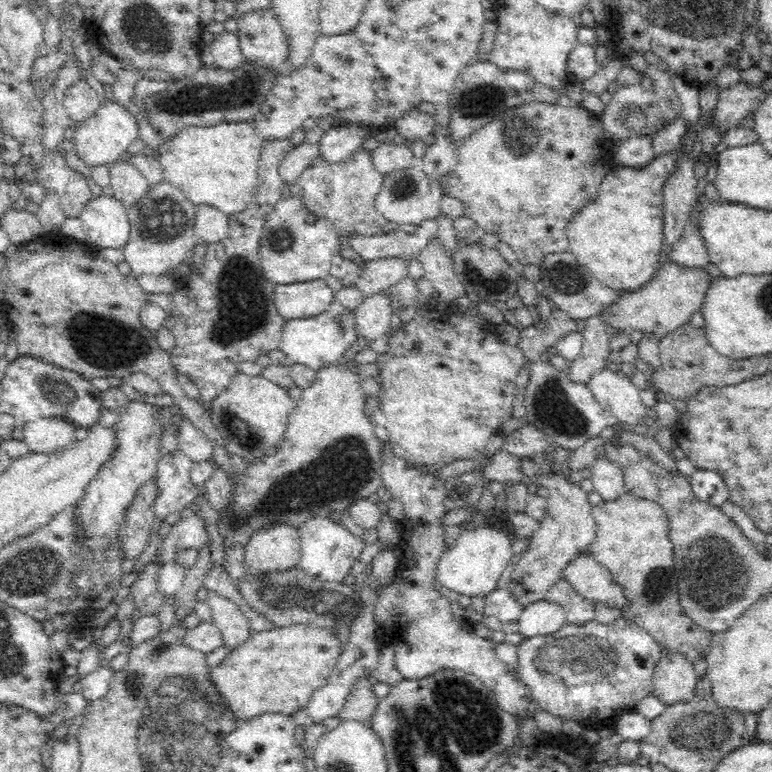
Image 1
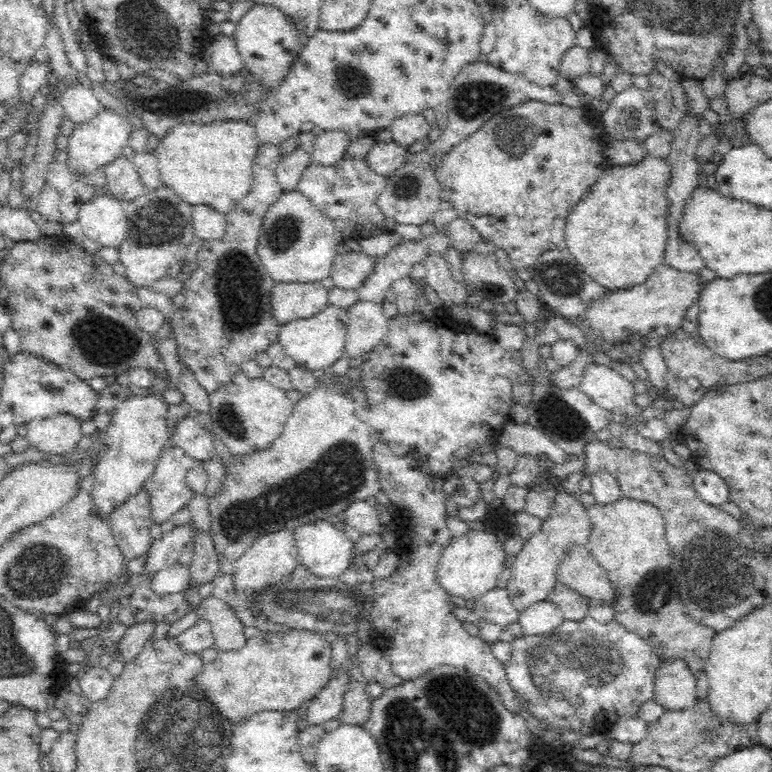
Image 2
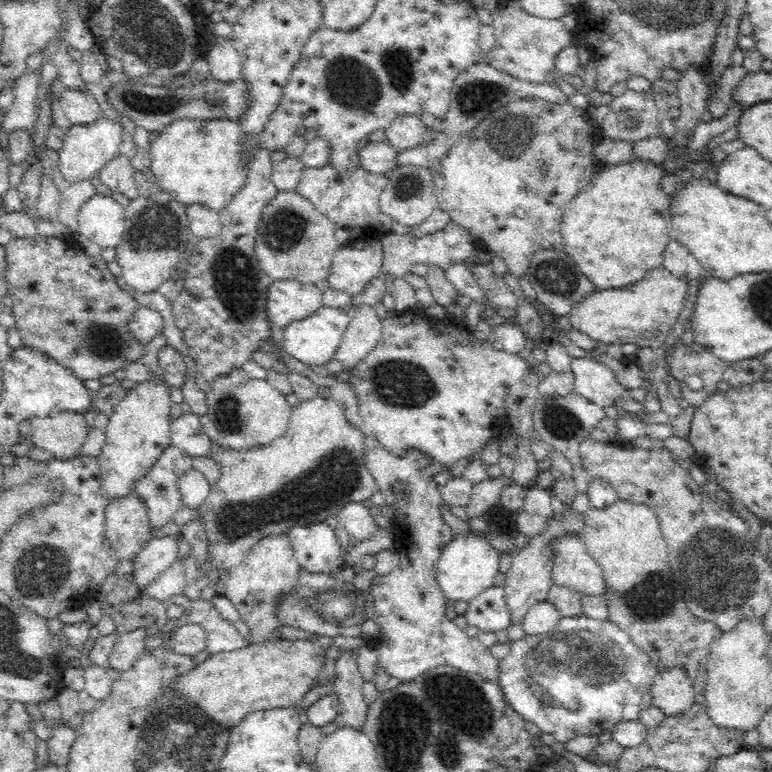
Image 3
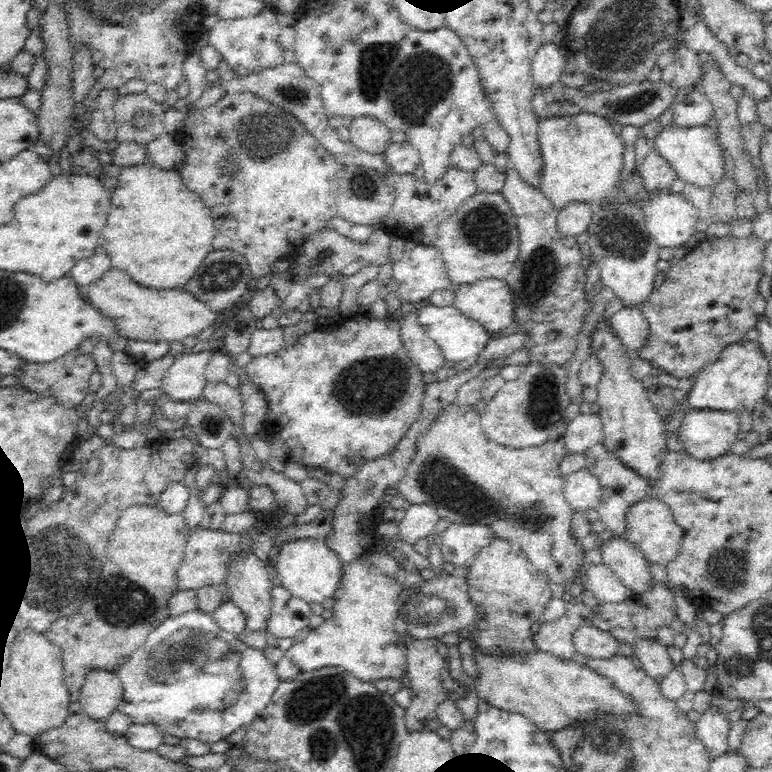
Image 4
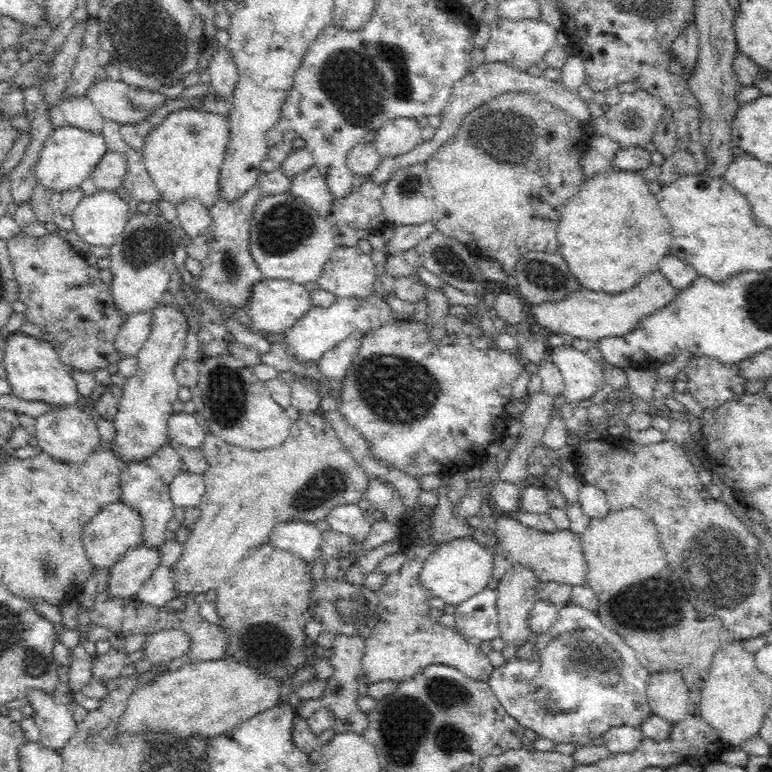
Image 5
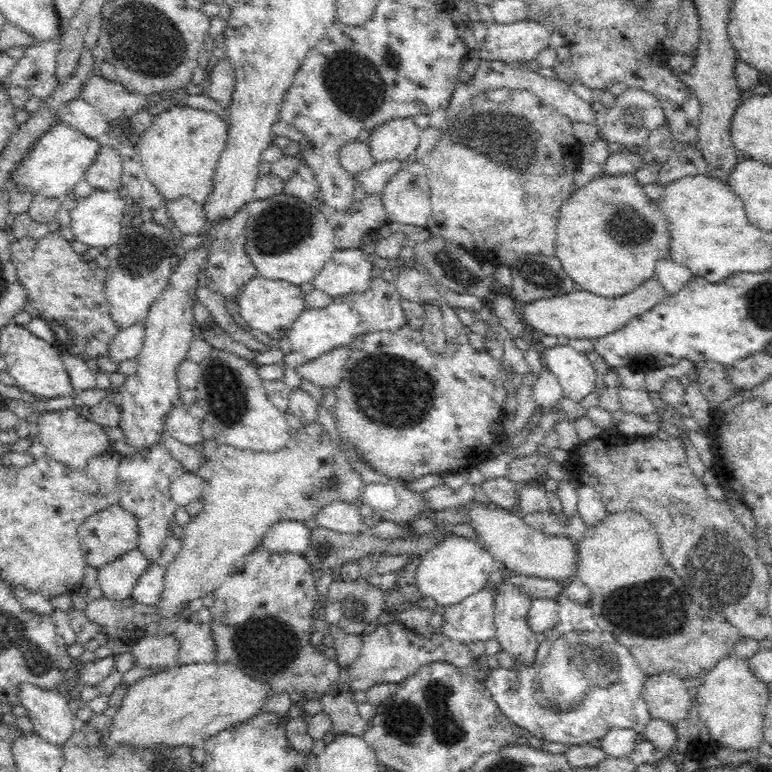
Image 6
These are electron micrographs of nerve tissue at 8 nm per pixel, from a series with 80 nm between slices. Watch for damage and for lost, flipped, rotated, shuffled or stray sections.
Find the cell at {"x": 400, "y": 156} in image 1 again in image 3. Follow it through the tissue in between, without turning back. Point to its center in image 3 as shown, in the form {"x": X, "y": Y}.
{"x": 381, "y": 158}

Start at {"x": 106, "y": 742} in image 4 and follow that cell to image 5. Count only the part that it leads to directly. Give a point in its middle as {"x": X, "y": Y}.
{"x": 693, "y": 742}

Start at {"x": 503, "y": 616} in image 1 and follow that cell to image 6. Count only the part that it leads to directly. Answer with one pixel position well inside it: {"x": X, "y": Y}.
{"x": 473, "y": 620}

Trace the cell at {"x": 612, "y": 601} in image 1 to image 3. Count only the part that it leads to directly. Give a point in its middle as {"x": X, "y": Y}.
{"x": 573, "y": 568}

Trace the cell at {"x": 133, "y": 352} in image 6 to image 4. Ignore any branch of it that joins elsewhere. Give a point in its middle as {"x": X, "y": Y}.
{"x": 627, "y": 324}

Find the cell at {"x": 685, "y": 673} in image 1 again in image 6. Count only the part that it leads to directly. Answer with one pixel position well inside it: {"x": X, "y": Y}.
{"x": 669, "y": 700}

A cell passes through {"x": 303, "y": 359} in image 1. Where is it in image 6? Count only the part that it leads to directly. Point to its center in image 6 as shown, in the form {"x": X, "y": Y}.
{"x": 317, "y": 331}

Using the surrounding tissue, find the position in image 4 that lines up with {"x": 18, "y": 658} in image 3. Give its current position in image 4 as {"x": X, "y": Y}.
{"x": 753, "y": 658}

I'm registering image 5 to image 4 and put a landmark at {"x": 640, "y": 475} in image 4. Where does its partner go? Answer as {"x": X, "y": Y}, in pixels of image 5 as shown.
{"x": 131, "y": 475}

